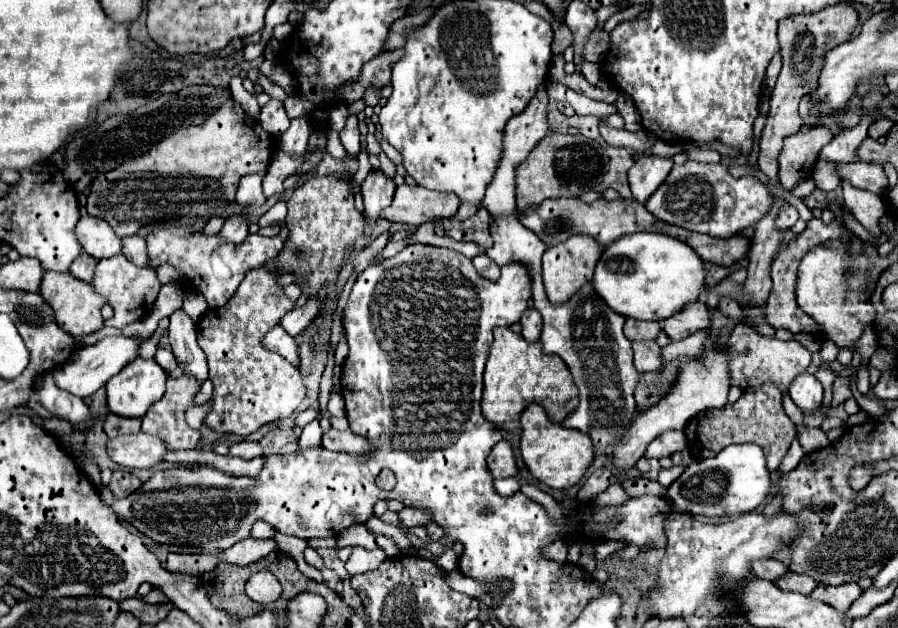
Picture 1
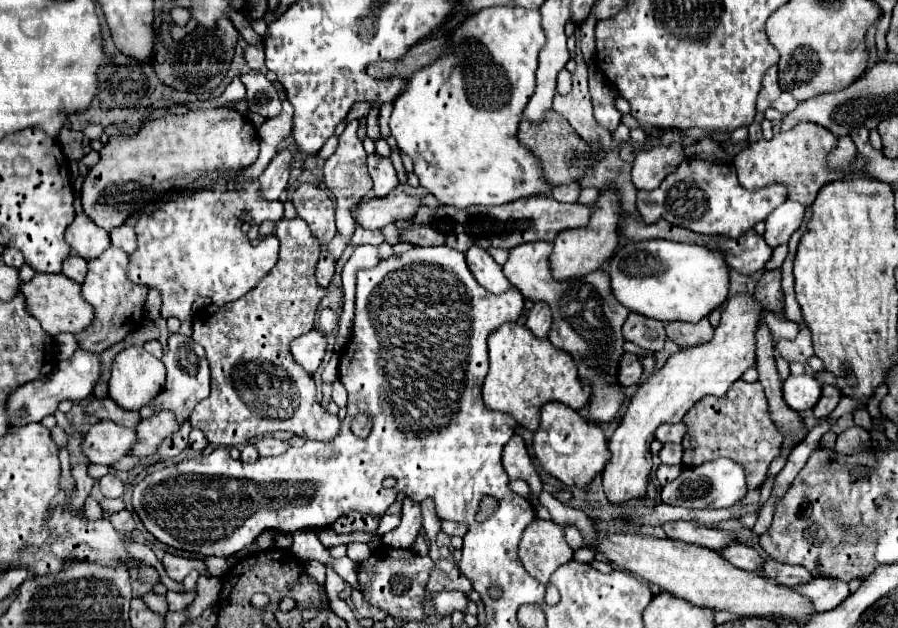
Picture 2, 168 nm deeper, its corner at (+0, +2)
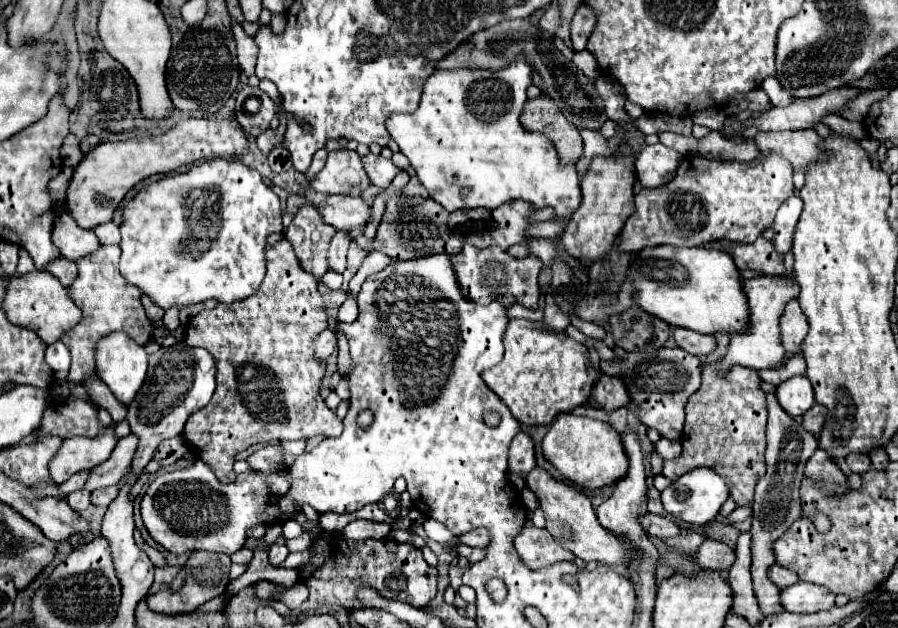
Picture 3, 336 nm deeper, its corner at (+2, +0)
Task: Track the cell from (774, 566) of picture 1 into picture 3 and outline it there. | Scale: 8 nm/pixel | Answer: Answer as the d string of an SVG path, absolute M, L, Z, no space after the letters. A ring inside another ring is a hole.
M705 539L699 549L693 553L693 561L701 567L701 569L721 569L723 573L729 571L729 567L735 561L735 551L729 549L725 543L721 541L713 541L713 539Z

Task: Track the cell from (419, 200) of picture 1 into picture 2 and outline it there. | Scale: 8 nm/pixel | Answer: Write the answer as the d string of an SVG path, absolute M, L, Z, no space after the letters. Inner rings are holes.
M401 183L385 199L369 199L365 203L359 203L357 223L371 231L383 229L389 223L395 223L401 219L413 219L413 215L421 205L439 207L441 203L425 187L421 185L411 187L407 183Z

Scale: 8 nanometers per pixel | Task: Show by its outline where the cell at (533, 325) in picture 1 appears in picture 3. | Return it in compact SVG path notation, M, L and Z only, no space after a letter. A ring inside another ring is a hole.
M547 297L547 305L545 305L545 319L543 319L551 329L559 329L565 331L565 327L569 325L569 315L563 313L559 309L559 305L553 301L553 297Z

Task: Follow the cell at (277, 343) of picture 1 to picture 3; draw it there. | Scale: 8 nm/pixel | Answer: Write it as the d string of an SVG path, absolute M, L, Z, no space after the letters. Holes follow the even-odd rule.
M325 329L317 339L315 339L315 355L325 361L333 351L337 349L337 335L331 329Z

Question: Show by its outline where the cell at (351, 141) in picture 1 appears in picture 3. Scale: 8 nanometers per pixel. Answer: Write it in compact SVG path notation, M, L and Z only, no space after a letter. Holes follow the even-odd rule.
M333 151L329 153L329 159L325 163L325 169L321 169L315 179L313 179L313 189L319 193L339 193L339 195L349 195L349 197L359 197L363 189L369 187L367 173L361 165L361 157L355 151Z

